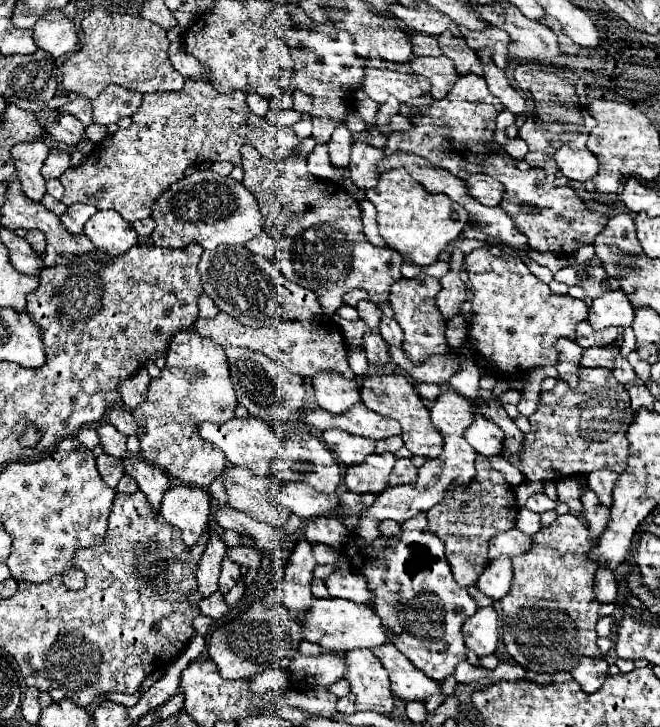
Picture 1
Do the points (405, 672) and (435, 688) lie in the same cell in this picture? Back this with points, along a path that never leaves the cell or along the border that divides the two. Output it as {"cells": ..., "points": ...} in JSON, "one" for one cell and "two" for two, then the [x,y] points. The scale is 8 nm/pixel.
{"cells":"one","points":[[420,685]]}

